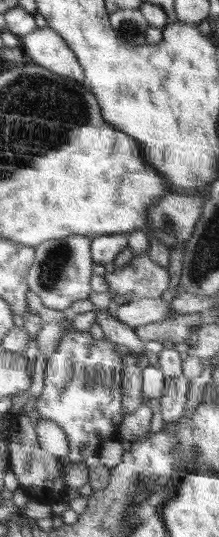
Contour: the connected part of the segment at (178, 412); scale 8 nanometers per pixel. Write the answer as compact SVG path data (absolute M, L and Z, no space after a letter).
M183 375L164 380L165 389L161 398L161 413L165 427L169 423L175 423L184 413L189 393L190 381Z

